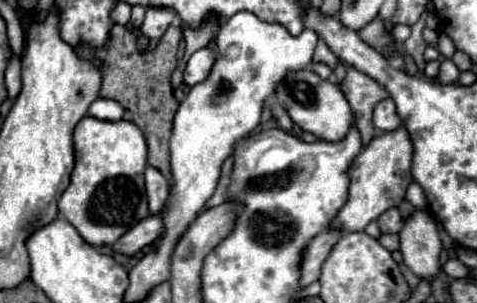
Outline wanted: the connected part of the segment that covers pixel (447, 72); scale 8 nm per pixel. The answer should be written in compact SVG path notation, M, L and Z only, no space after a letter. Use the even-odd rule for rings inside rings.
M444 59L442 65L440 65L440 71L436 75L436 81L440 81L440 83L456 83L458 77L460 77L458 67L450 59Z

